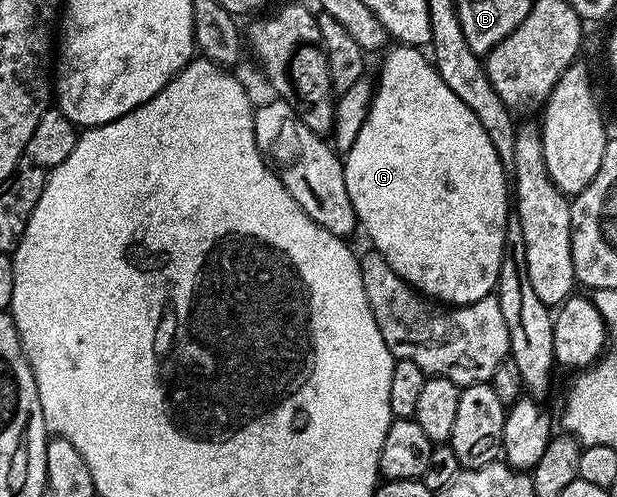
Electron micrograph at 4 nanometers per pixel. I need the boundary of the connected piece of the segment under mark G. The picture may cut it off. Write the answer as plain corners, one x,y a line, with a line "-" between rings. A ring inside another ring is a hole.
393,45
384,52
384,55
381,76
375,79
373,104
369,107
367,121
363,121
363,129
359,129
359,137
355,137
355,145
351,145
351,149
343,155
347,194
351,197
351,205
355,205
360,230
362,232
365,230
366,237
373,242
370,243
372,250
379,252
385,258
387,265
395,269
397,276
428,298
445,305
474,303
494,294
497,286
499,265
503,261
503,245
507,237
507,225
511,218
510,176
499,161
499,153
495,153
495,145
491,145
483,125
479,125
479,117
475,117
475,113
471,113
471,109
467,109
467,105
463,105
463,101
459,101
459,97
451,93
451,89
447,89
443,77
439,77
436,67
427,58
422,48

